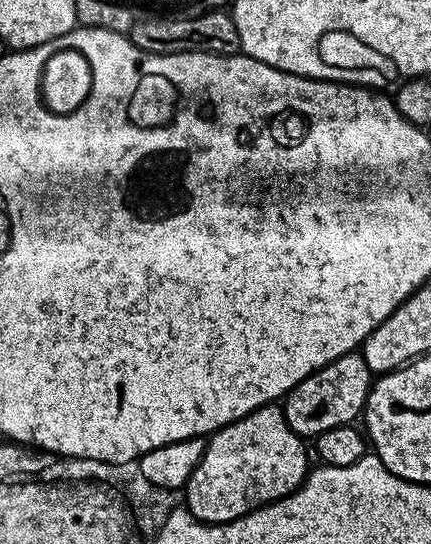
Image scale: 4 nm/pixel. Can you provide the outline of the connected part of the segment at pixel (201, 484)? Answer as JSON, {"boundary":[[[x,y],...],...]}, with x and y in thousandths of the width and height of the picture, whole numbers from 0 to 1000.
{"boundary":[[[650,746],[603,748],[483,801],[476,831],[429,886],[427,930],[471,961],[534,961],[698,893],[722,864],[701,801],[666,781]]]}

